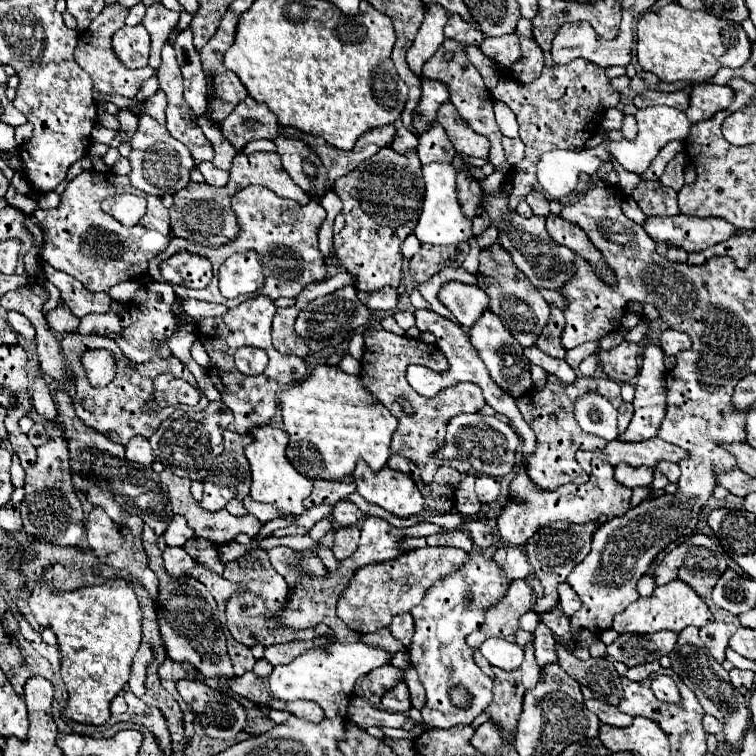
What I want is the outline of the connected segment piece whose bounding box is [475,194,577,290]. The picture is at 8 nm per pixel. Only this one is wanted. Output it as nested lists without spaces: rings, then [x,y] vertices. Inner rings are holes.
[[[483,194],[481,208],[489,214],[491,226],[495,226],[499,230],[499,236],[497,236],[495,228],[487,228],[483,234],[479,234],[475,238],[477,244],[481,248],[489,248],[497,240],[499,246],[503,246],[511,254],[511,260],[515,262],[515,266],[523,274],[527,274],[527,278],[531,278],[533,286],[537,286],[537,288],[549,288],[549,290],[559,290],[565,282],[569,282],[575,276],[575,272],[577,272],[575,254],[569,248],[553,242],[553,238],[547,234],[545,218],[541,218],[541,216],[523,218],[519,214],[509,212],[509,198],[503,196],[503,194],[495,194],[495,196],[485,196]],[[513,220],[515,220],[517,226],[513,226]]]

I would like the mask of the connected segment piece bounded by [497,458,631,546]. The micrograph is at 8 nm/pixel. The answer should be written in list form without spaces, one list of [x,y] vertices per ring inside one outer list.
[[[595,458],[591,480],[585,484],[569,484],[555,492],[545,492],[545,490],[535,488],[527,478],[529,478],[527,470],[521,464],[515,480],[511,482],[511,492],[515,492],[521,500],[519,502],[509,500],[507,506],[503,508],[503,514],[497,520],[499,538],[511,546],[523,546],[527,538],[531,538],[541,526],[547,526],[557,520],[565,520],[571,524],[577,524],[577,522],[585,524],[585,522],[597,520],[601,514],[605,514],[607,518],[613,518],[613,516],[623,516],[629,510],[631,490],[627,490],[625,486],[619,486],[619,482],[615,482],[613,466],[599,458]]]

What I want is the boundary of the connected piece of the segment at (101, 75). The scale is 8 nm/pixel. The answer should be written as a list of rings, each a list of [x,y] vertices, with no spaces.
[[[113,4],[113,6],[103,8],[103,12],[91,22],[87,32],[79,36],[79,44],[75,48],[75,62],[79,62],[79,66],[83,70],[87,70],[87,74],[93,80],[93,86],[99,92],[103,92],[103,94],[121,94],[125,98],[135,98],[139,86],[133,86],[133,80],[135,80],[135,84],[141,84],[145,78],[153,76],[153,70],[149,66],[139,69],[127,68],[127,66],[119,64],[119,58],[115,58],[115,52],[111,50],[111,36],[113,36],[115,30],[119,30],[125,24],[125,16],[127,16],[125,6]]]

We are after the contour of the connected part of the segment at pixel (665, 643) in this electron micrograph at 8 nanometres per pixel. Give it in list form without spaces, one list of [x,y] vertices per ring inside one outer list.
[[[667,630],[655,634],[621,634],[611,646],[607,646],[607,654],[611,660],[623,662],[631,668],[669,656],[675,642],[677,634]]]

